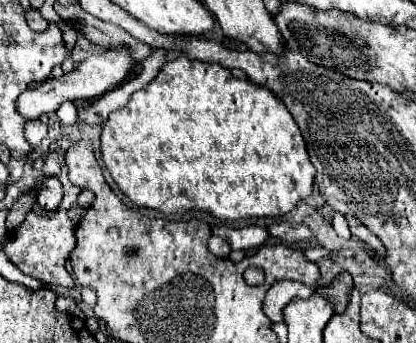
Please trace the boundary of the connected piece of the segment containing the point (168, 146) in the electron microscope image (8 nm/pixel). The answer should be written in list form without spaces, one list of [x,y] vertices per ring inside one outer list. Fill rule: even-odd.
[[[185,55],[165,63],[145,89],[135,91],[125,107],[109,115],[101,131],[101,155],[117,187],[135,205],[161,213],[207,211],[221,221],[281,217],[311,195],[315,179],[297,123],[269,89],[235,79],[221,65],[191,61]]]

